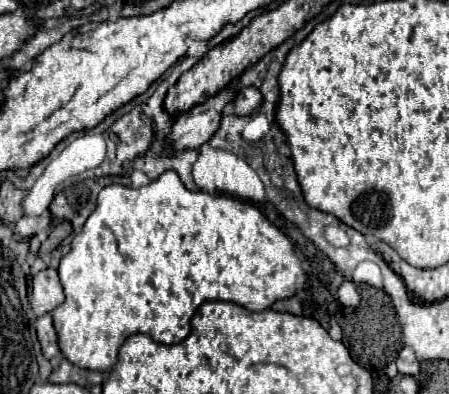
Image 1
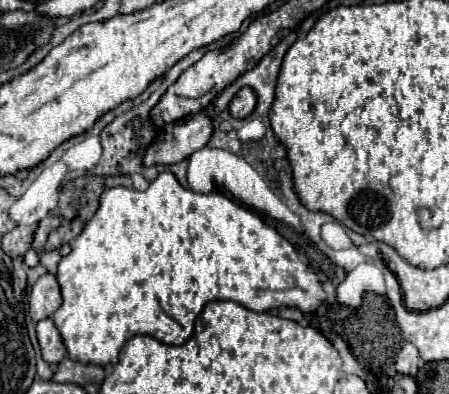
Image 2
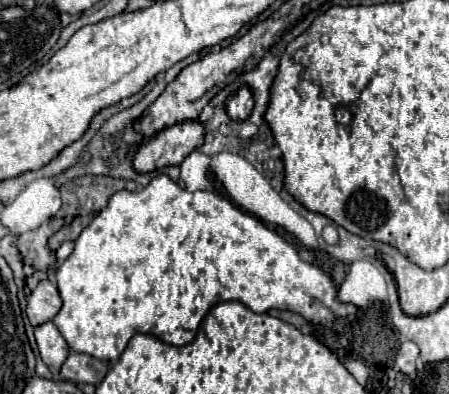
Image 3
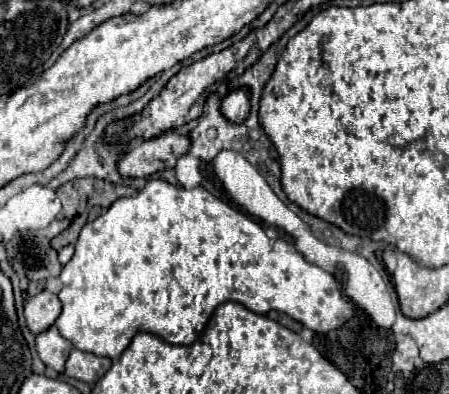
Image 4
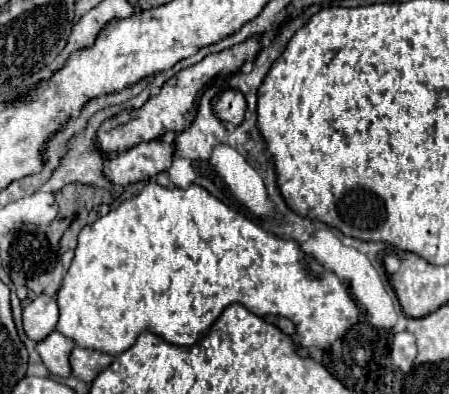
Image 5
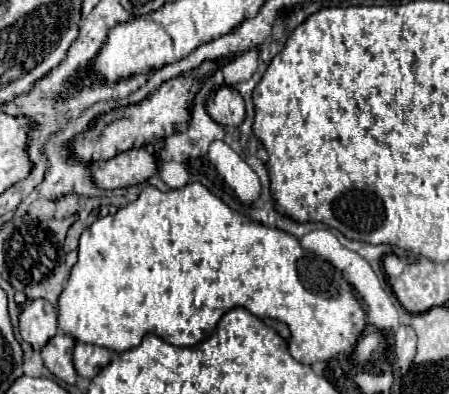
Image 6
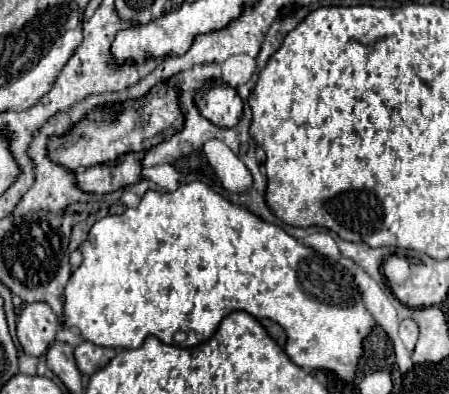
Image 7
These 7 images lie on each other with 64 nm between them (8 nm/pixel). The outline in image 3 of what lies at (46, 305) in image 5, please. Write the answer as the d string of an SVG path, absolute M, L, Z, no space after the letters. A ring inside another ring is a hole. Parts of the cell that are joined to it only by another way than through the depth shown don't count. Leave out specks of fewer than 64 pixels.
M42 280L28 298L28 320L32 326L40 326L56 316L56 312L62 308L62 298L58 294L58 288L50 280Z

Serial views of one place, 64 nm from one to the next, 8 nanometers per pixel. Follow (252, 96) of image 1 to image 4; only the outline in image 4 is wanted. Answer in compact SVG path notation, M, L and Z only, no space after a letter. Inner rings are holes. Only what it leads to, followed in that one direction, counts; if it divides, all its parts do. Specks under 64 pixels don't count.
M234 90L230 92L224 100L222 100L222 114L234 122L234 124L240 124L248 118L250 114L250 98L248 98L248 92L246 90Z

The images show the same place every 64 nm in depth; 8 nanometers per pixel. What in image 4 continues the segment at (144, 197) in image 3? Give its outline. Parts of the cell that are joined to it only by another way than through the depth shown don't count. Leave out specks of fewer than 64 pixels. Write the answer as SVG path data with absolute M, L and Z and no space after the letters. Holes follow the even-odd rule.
M150 180L138 194L134 196L126 196L126 198L118 198L114 200L114 204L102 214L98 216L94 222L86 224L80 232L80 238L76 242L76 252L72 256L72 260L62 268L60 276L62 280L62 290L58 294L60 302L62 302L62 312L60 316L56 318L56 326L60 330L60 334L72 342L72 346L76 350L82 350L82 352L90 352L90 354L96 354L96 356L106 356L106 358L118 358L124 348L130 344L132 336L136 336L138 332L150 332L150 334L156 334L160 336L162 340L166 340L168 344L192 344L196 340L196 332L200 334L204 330L204 324L208 322L208 318L212 316L212 312L216 310L216 306L224 304L224 302L240 302L244 304L248 310L252 312L258 312L258 314L266 314L270 310L278 310L278 312L284 312L288 316L292 316L294 320L302 322L306 328L310 328L312 332L318 332L318 334L326 334L338 326L342 326L344 318L350 318L352 316L352 304L348 302L348 298L342 294L342 288L340 284L336 282L336 278L322 270L320 266L316 264L310 264L304 260L304 256L294 248L294 244L286 242L284 238L278 238L278 240L270 240L266 236L266 230L256 222L252 220L250 216L244 216L242 212L234 210L232 206L228 206L226 202L222 202L220 198L212 196L206 188L198 186L198 188L192 188L192 190L186 190L186 188L180 188L180 186L174 186L166 180Z

